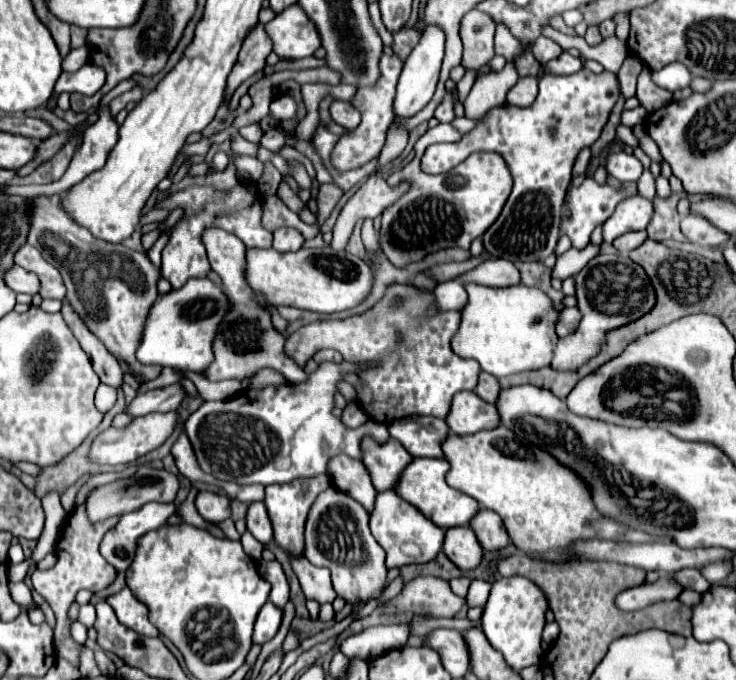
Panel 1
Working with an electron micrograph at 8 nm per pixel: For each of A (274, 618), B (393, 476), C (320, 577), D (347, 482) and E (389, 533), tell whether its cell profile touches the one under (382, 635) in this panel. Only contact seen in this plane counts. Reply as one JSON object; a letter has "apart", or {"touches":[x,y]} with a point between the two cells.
{"A":"apart","B":"apart","C":"apart","D":"apart","E":"apart"}

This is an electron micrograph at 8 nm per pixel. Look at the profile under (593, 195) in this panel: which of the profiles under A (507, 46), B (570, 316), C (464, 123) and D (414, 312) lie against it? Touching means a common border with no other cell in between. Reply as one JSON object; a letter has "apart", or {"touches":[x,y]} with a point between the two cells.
{"A":"apart","B":"apart","C":"apart","D":"apart"}

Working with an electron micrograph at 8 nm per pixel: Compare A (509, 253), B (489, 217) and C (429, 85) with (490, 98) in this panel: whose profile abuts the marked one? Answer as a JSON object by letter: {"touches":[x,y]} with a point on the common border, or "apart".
{"A":{"touches":[491,109]},"B":"apart","C":"apart"}

